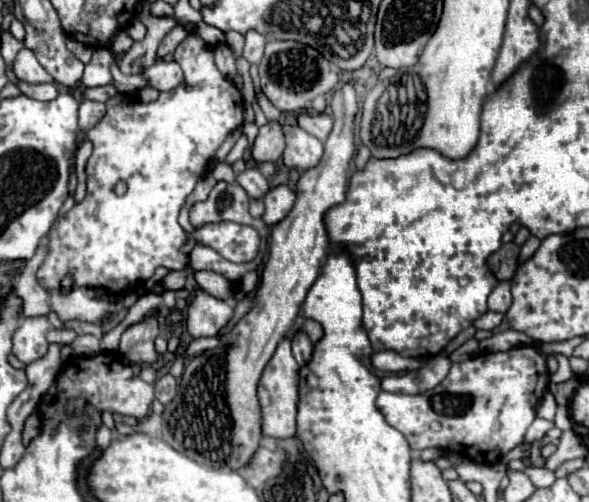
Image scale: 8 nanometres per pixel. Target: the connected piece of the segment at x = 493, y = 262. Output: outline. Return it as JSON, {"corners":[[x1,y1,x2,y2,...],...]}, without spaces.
{"corners":[[508,243,508,245,502,245,496,253,490,255,486,265,494,273,494,277,498,281,502,281,502,279,512,279,516,265,518,265,516,259,518,259,518,245]]}

